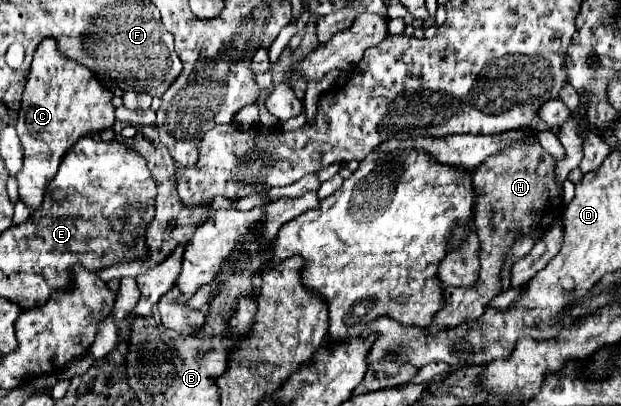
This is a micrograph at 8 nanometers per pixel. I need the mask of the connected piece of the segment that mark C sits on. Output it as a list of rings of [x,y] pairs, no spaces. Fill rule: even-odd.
[[[54,38],[42,40],[32,60],[16,122],[16,130],[24,146],[24,166],[18,174],[18,192],[32,210],[42,206],[46,184],[54,178],[64,152],[78,138],[114,124],[112,96],[114,94],[90,68],[62,56]]]

